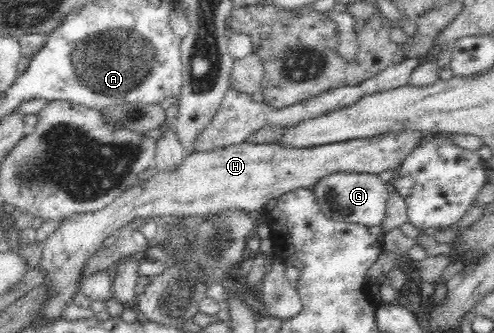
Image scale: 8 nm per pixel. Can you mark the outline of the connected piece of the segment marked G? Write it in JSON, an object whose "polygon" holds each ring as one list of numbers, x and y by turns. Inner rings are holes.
{"polygon":[[332,172,310,186,320,211,340,224,379,226,386,213,388,192,378,175,368,172]]}

